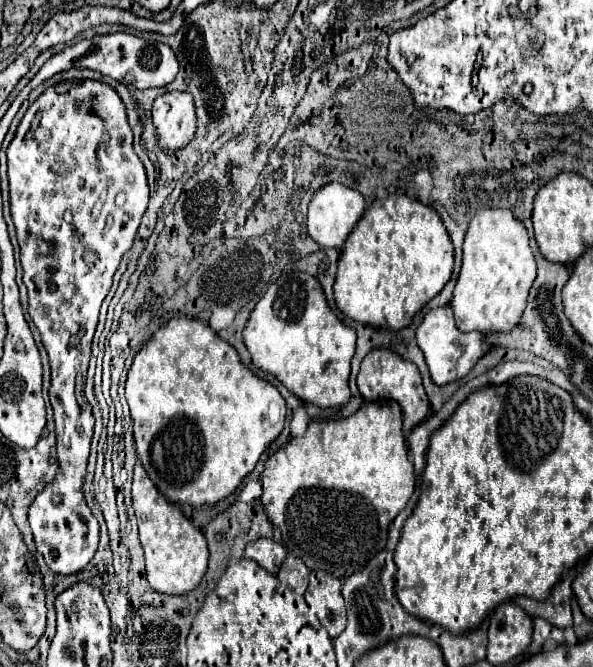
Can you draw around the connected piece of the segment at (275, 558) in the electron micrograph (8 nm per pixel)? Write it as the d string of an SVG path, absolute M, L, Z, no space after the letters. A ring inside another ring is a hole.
M260 538L246 546L244 556L258 562L270 574L278 574L278 568L286 556L286 548L278 542L274 542L272 538Z

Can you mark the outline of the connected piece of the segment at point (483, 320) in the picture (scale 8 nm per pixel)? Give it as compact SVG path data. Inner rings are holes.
M480 208L466 230L462 270L450 302L456 326L462 332L510 332L520 324L534 278L536 260L524 224L510 210Z

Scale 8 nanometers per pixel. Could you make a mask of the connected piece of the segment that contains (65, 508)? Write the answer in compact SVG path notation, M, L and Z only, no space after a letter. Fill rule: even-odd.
M80 80L65 94L57 94L49 87L37 99L34 108L24 114L18 132L28 132L36 106L40 104L42 117L30 139L19 145L15 136L7 151L10 208L16 224L23 282L28 288L28 312L36 324L42 344L50 358L52 382L50 404L56 422L56 448L58 448L58 472L52 484L46 484L34 498L28 520L96 520L84 500L84 474L90 456L90 440L94 432L92 410L82 410L76 400L76 376L82 368L82 352L94 336L98 324L98 310L106 298L112 276L118 270L122 256L130 250L140 220L148 206L148 182L144 166L132 148L132 130L126 120L126 108L114 88L97 80Z

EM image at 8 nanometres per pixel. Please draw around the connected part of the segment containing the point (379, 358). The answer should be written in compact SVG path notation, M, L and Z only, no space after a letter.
M376 348L368 352L368 356L362 360L362 368L358 372L358 390L366 400L380 400L380 398L396 400L404 414L404 434L408 434L416 424L420 424L430 410L430 402L422 386L418 368L412 362L402 360L394 352L388 352L386 348Z

